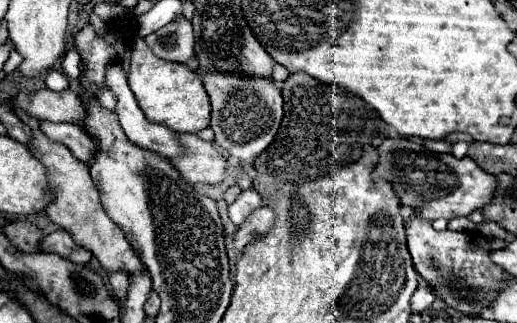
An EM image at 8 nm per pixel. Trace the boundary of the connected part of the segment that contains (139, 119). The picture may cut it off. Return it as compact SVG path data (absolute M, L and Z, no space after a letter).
M119 63L111 65L111 69L107 69L107 85L109 85L109 89L117 95L117 109L115 109L115 111L117 111L117 115L119 115L119 123L121 123L125 135L127 135L135 145L141 145L141 147L145 147L145 149L151 149L151 151L155 151L155 153L159 153L159 155L163 155L163 157L167 157L167 159L175 159L175 157L181 157L181 155L185 153L183 143L179 141L179 133L177 133L177 131L169 129L169 127L163 125L163 123L147 121L147 117L143 115L141 107L137 105L137 99L135 99L133 91L131 91L129 85L127 85L127 73L123 71L123 67L121 67Z

